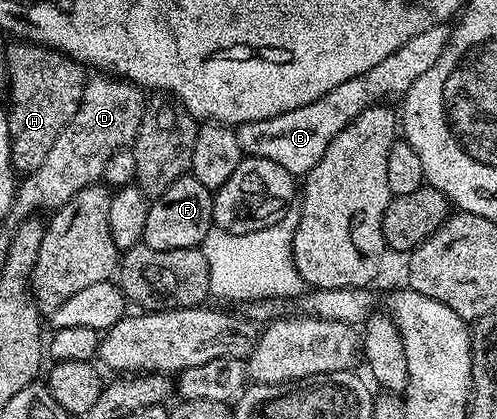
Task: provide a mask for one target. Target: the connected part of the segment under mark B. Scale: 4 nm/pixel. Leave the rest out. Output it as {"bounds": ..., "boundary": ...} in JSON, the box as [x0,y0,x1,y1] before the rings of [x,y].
{"bounds":[235,24,450,175],"boundary":[[[447,24],[435,25],[430,31],[422,31],[414,39],[410,39],[394,55],[386,55],[378,67],[370,67],[362,75],[354,79],[346,79],[334,91],[314,99],[314,103],[306,103],[306,107],[294,107],[294,111],[286,111],[282,115],[274,115],[270,119],[248,121],[245,125],[235,126],[236,138],[241,150],[249,157],[261,157],[278,163],[278,167],[286,167],[293,175],[309,173],[322,159],[326,147],[355,117],[371,105],[391,102],[391,97],[403,98],[410,87],[423,73],[430,71],[434,63],[438,63],[438,55],[448,45],[450,29]]]}

